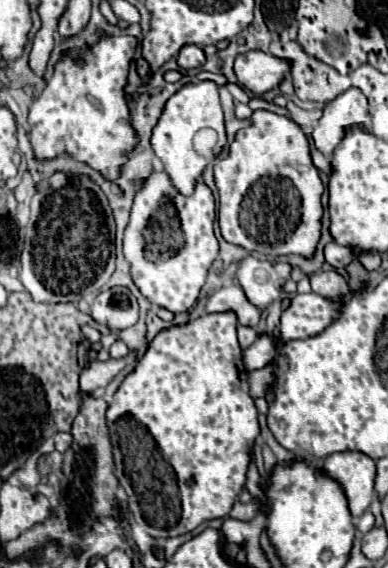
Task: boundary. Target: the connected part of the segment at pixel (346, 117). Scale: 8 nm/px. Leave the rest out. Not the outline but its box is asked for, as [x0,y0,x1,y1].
[313,86,371,158]

